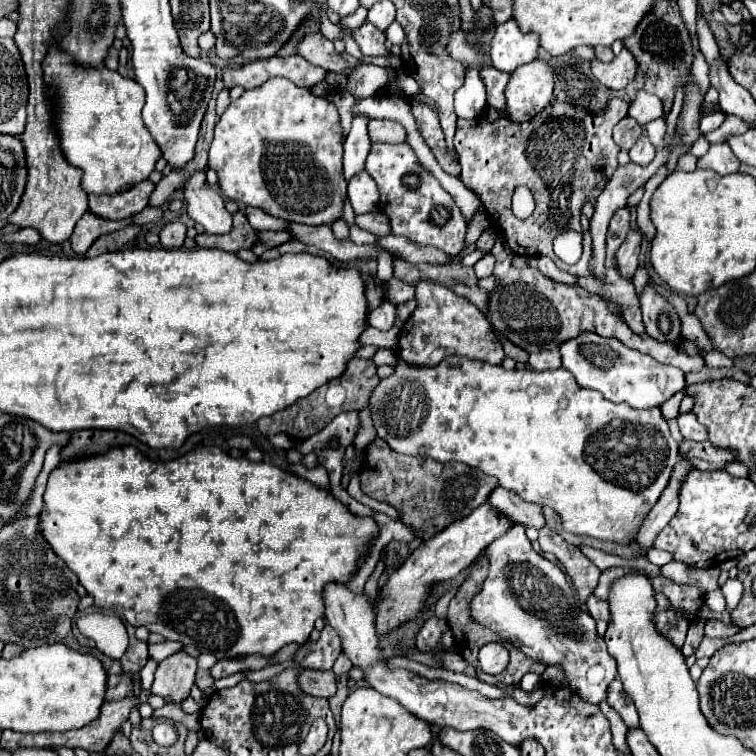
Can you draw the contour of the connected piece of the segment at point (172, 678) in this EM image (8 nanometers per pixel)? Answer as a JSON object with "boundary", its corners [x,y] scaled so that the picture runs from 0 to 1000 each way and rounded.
{"boundary":[[[235,861],[209,877],[206,898],[198,914],[217,925],[228,925],[228,930],[238,933],[251,919],[257,893],[259,893],[259,869],[246,861]]]}

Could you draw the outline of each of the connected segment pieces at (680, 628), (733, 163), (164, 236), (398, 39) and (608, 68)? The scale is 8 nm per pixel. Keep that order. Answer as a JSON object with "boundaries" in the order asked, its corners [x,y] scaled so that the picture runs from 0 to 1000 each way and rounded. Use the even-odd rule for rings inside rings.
{"boundaries":[[[[868,784],[870,806],[865,824],[876,840],[881,840],[894,856],[902,856],[910,835],[910,819],[902,813],[902,808],[886,808],[886,798],[881,798],[881,790],[876,784]]],[[[963,189],[942,192],[937,197],[937,202],[923,210],[923,224],[942,224],[942,226],[947,226],[952,231],[974,229],[976,221],[979,221],[979,213],[966,200],[966,192]]],[[[238,292],[220,295],[212,306],[214,327],[241,327],[243,316],[246,316],[246,298]]],[[[521,28],[521,30],[511,38],[511,49],[513,49],[513,54],[516,54],[519,60],[529,60],[529,57],[537,52],[537,44],[534,44],[532,33],[529,33],[526,28]]],[[[823,65],[823,70],[812,75],[807,83],[796,83],[788,78],[783,81],[783,97],[799,115],[807,118],[825,118],[831,110],[841,104],[841,94],[844,94],[844,81],[828,65]]]]}

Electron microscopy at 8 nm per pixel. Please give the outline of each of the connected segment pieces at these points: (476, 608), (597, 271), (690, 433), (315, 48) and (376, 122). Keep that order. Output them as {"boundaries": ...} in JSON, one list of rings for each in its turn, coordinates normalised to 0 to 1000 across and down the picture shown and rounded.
{"boundaries":[[[[680,694],[643,726],[646,763],[635,782],[624,787],[622,816],[677,851],[696,869],[717,880],[743,882],[751,909],[772,927],[791,933],[802,925],[807,901],[815,898],[815,877],[804,866],[799,845],[788,837],[786,816],[765,798],[749,758],[712,734],[693,702],[696,697]]],[[[885,192],[876,194],[876,197],[870,197],[870,200],[868,200],[865,213],[862,213],[860,218],[854,218],[854,221],[847,221],[847,218],[841,218],[841,216],[831,216],[828,221],[817,221],[817,224],[815,224],[815,229],[807,234],[807,239],[802,242],[802,247],[796,250],[796,255],[791,258],[788,271],[786,271],[786,284],[783,284],[783,290],[780,290],[780,311],[783,311],[783,343],[780,343],[780,361],[783,361],[783,366],[788,366],[791,372],[796,372],[796,369],[799,369],[799,345],[802,345],[802,306],[804,306],[804,295],[807,295],[807,290],[810,290],[812,279],[823,276],[823,274],[828,271],[831,261],[833,261],[833,258],[836,258],[836,255],[839,255],[847,245],[852,245],[852,242],[854,242],[854,239],[857,239],[857,237],[868,229],[868,224],[872,224],[872,221],[881,213],[886,198],[888,194]]],[[[918,544],[899,546],[897,549],[897,562],[905,575],[905,581],[918,581],[918,583],[934,583],[934,565],[929,565],[918,549]]],[[[423,41],[407,44],[402,52],[397,52],[392,60],[392,73],[399,73],[413,86],[421,86],[431,94],[442,94],[442,97],[452,97],[455,91],[460,91],[460,97],[466,94],[466,89],[460,89],[452,81],[452,75],[444,73],[442,57],[431,52]]],[[[489,157],[489,184],[497,189],[532,189],[537,171],[516,157]]]]}

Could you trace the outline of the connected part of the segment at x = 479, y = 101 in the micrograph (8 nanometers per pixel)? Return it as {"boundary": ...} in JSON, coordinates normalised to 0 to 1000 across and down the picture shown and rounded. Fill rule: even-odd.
{"boundary":[[[618,93],[611,115],[601,124],[601,143],[603,152],[611,157],[630,157],[638,153],[643,142],[643,118],[634,101],[634,93]]]}

